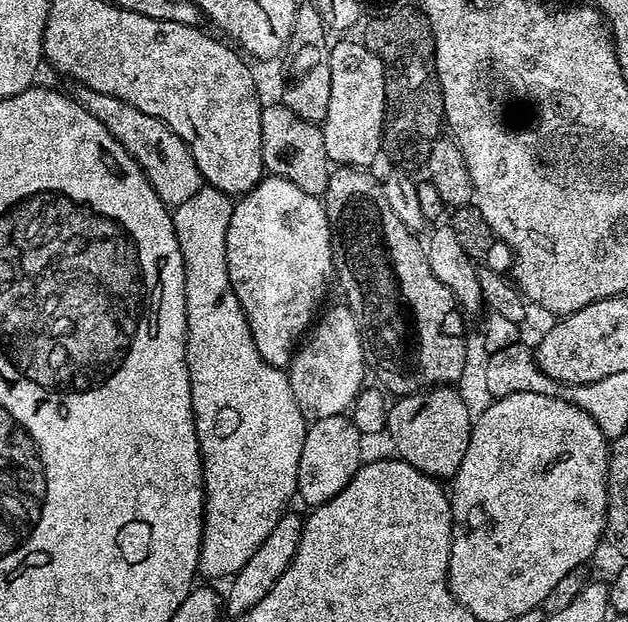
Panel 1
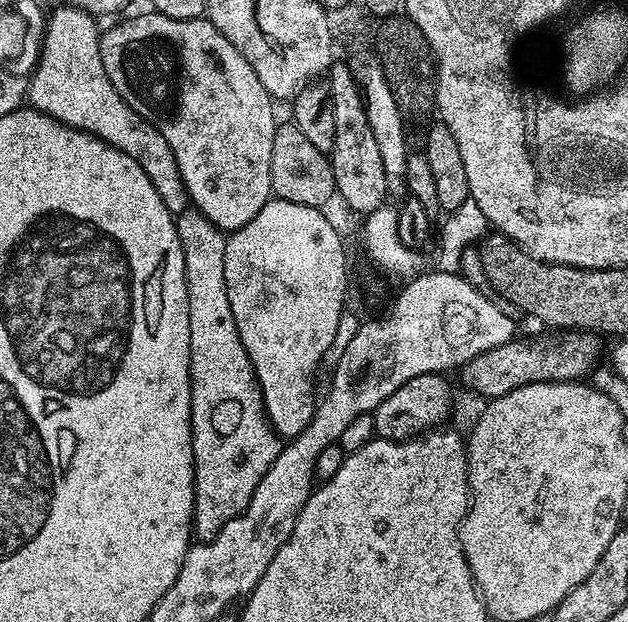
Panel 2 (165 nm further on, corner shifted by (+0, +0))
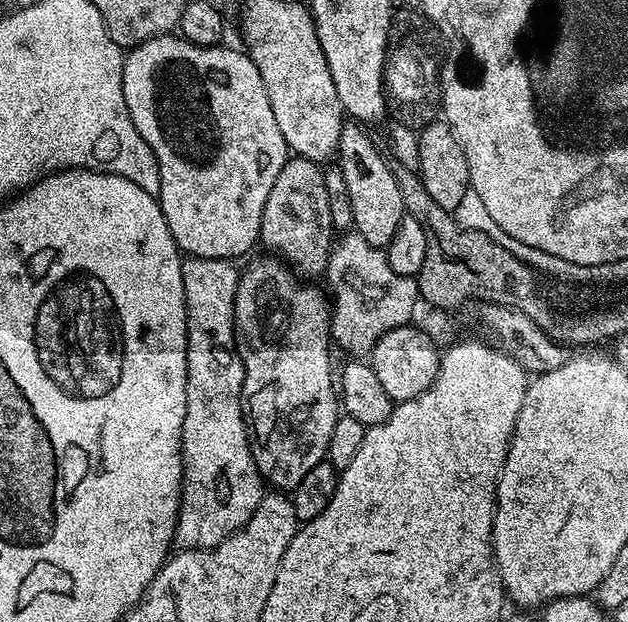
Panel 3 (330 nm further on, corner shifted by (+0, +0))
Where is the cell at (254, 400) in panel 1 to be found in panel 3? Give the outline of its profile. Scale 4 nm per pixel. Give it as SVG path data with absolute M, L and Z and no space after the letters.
M188 256L181 259L182 286L186 298L186 310L188 311L188 377L186 378L186 418L180 435L180 445L184 455L184 485L180 487L180 513L176 519L175 543L181 549L185 548L213 548L218 546L228 536L233 536L240 527L258 510L260 499L265 496L266 488L260 479L260 472L252 457L252 446L248 439L248 428L244 424L244 401L242 400L242 386L244 385L244 367L240 361L240 355L236 352L236 327L234 326L234 294L238 290L240 272L235 268L232 260L219 260L218 258L198 258Z

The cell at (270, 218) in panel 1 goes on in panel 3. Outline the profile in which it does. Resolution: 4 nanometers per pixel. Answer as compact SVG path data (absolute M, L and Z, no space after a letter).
M268 258L272 260L256 260L252 265L249 266L248 269L243 269L240 272L240 281L238 282L238 290L234 294L234 326L236 327L236 352L240 355L240 361L242 362L242 366L244 367L244 385L242 386L242 400L244 401L244 424L248 428L248 439L252 446L252 457L254 458L254 462L256 463L256 468L260 472L260 479L263 481L265 485L271 486L273 484L273 489L276 490L293 490L296 488L301 482L302 478L305 477L307 473L314 466L317 466L319 462L323 461L328 454L328 447L330 446L330 434L334 434L334 426L336 425L336 420L342 414L342 405L338 399L338 388L334 383L334 368L332 372L332 360L328 357L328 346L330 347L330 333L329 333L329 323L330 323L330 300L329 297L323 296L322 293L319 292L316 288L303 288L302 285L299 284L301 281L298 279L297 273L293 272L291 268L288 267L287 263L281 262L276 258Z

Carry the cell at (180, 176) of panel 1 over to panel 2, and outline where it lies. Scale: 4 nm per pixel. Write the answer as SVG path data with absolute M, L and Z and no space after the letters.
M61 6L53 16L51 13L47 17L46 31L43 33L44 49L41 52L39 49L38 63L30 76L27 103L37 112L80 132L88 132L120 152L130 154L130 158L134 158L134 162L146 170L146 178L154 182L154 190L158 190L173 214L189 211L188 191L182 182L174 150L170 150L170 142L166 142L155 126L147 124L120 97L118 90L112 88L106 66L102 66L102 32L96 29L96 24L90 13L67 6Z

